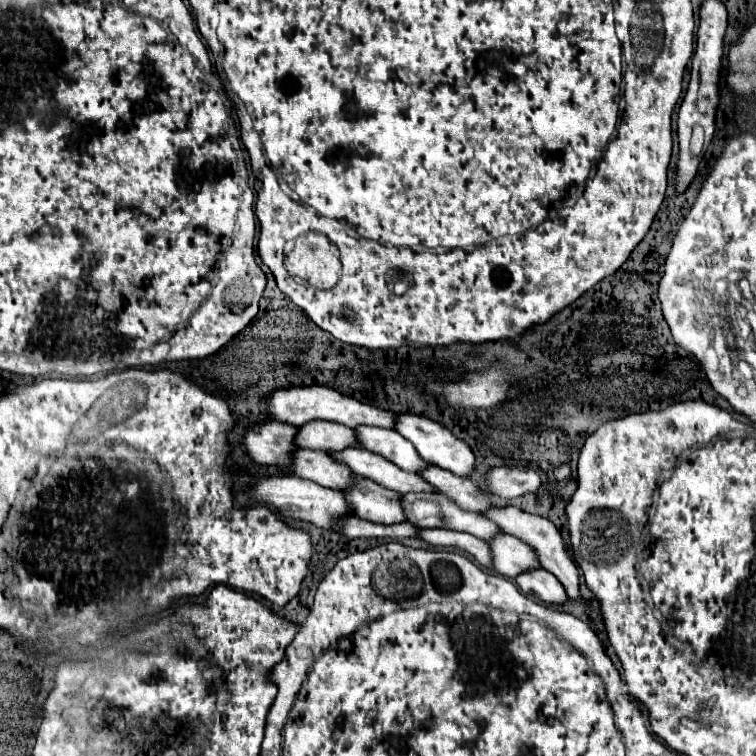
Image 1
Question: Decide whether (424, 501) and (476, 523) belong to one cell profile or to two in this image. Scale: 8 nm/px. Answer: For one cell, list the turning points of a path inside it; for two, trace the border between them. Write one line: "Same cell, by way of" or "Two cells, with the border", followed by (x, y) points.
Same cell, by way of (443, 502)

